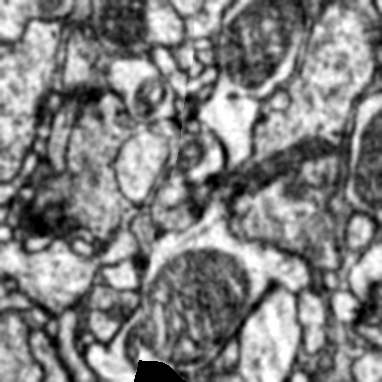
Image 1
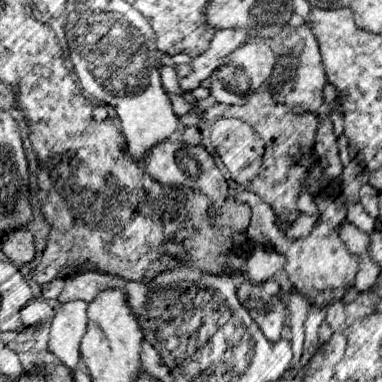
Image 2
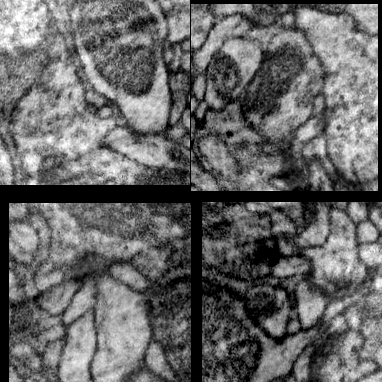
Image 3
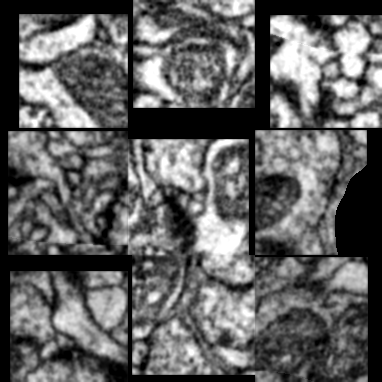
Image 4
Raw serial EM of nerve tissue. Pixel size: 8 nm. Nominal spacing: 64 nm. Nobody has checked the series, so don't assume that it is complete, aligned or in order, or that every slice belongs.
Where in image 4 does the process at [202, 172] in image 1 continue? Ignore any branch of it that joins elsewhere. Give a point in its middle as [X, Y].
[358, 277]

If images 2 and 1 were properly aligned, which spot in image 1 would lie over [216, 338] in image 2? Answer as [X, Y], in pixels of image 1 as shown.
[172, 315]

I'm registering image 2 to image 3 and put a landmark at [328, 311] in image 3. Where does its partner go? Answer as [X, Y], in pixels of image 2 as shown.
[316, 316]

